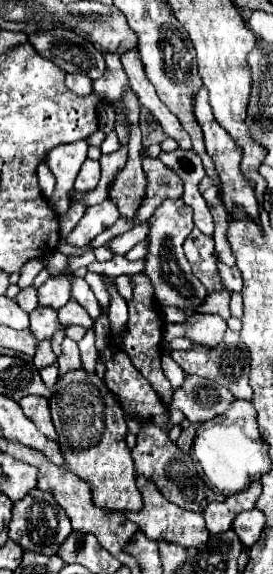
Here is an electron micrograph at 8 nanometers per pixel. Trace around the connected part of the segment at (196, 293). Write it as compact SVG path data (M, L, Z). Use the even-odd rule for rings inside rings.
M165 199L155 213L149 219L149 251L145 255L145 269L143 273L149 277L153 289L155 289L155 299L159 305L175 305L175 307L195 307L201 305L203 299L207 297L205 285L197 281L197 277L191 273L189 261L183 253L183 241L193 229L193 209L183 203L183 199Z

